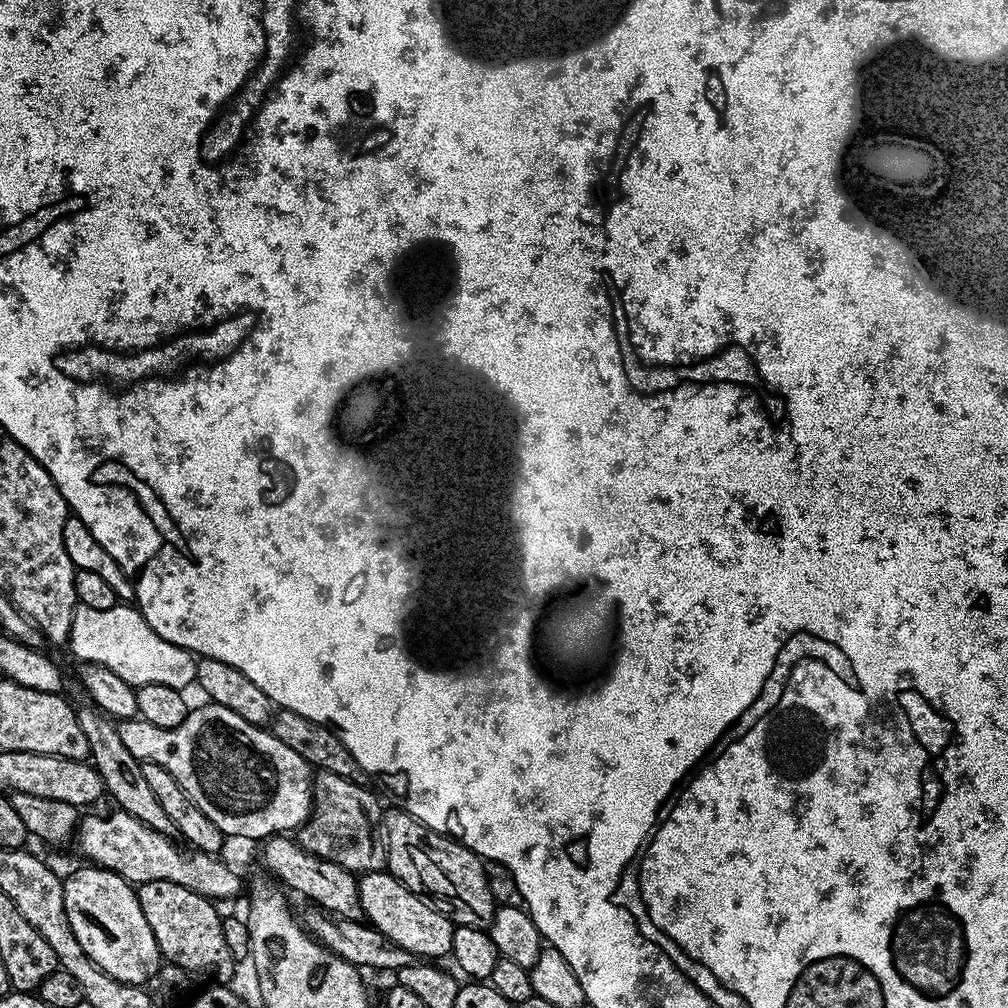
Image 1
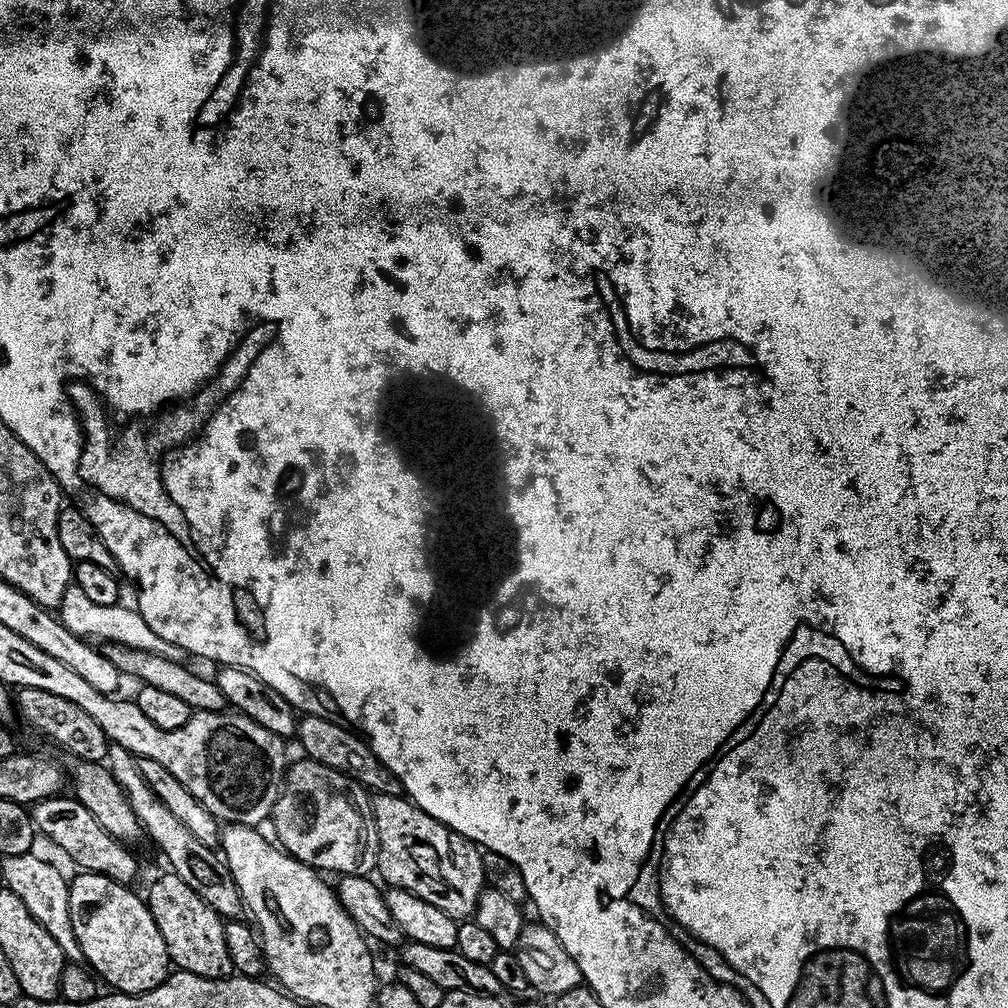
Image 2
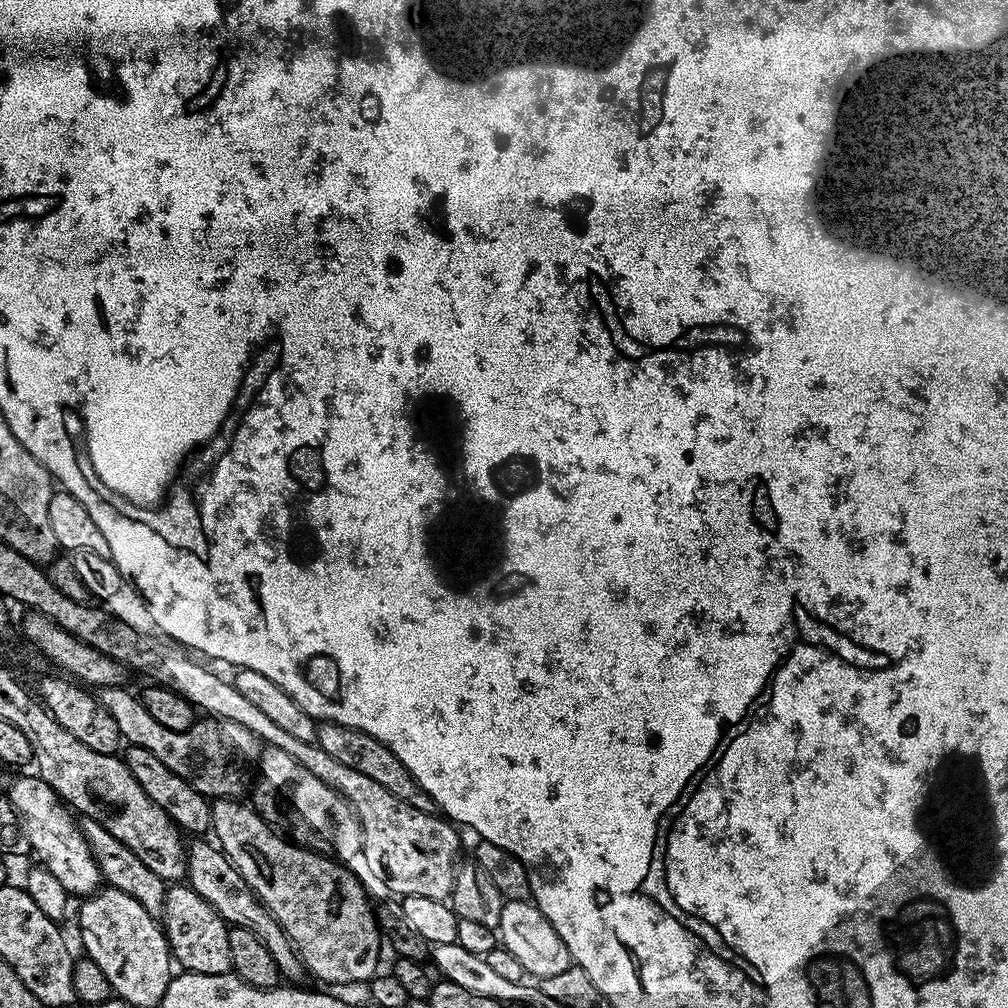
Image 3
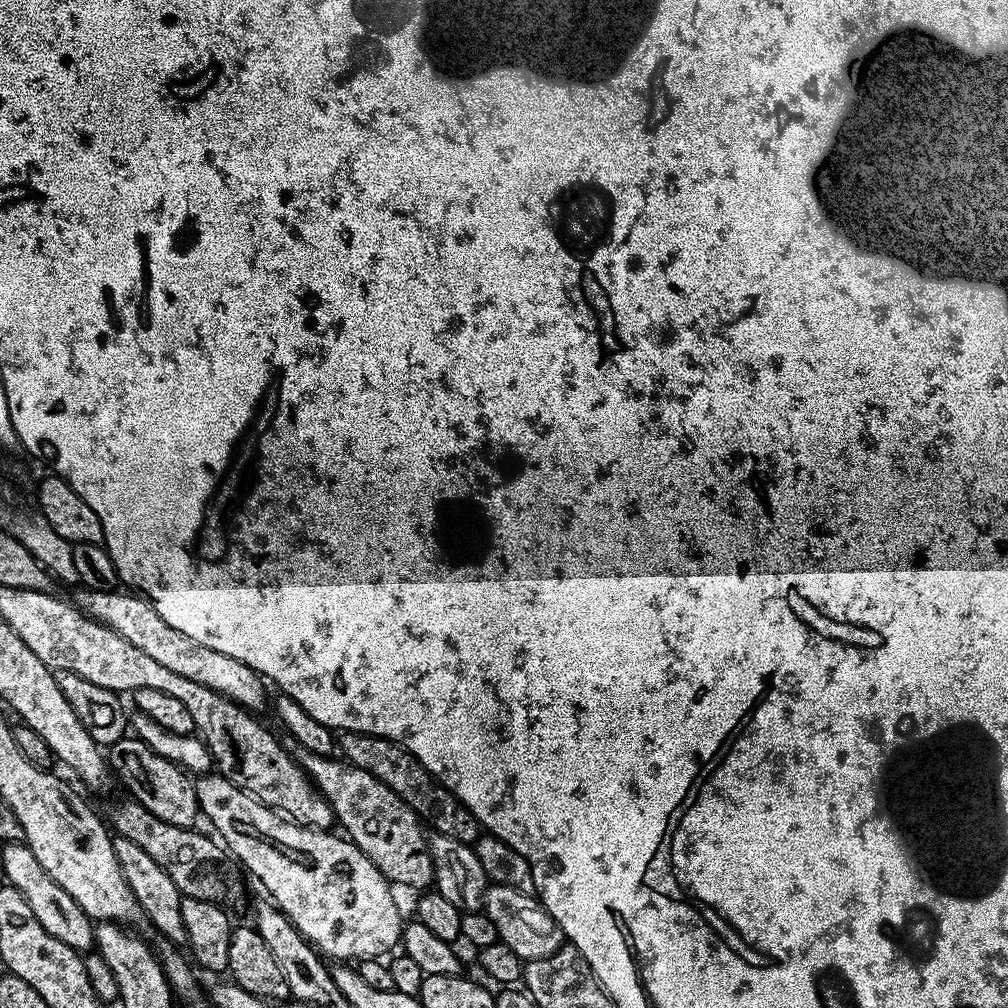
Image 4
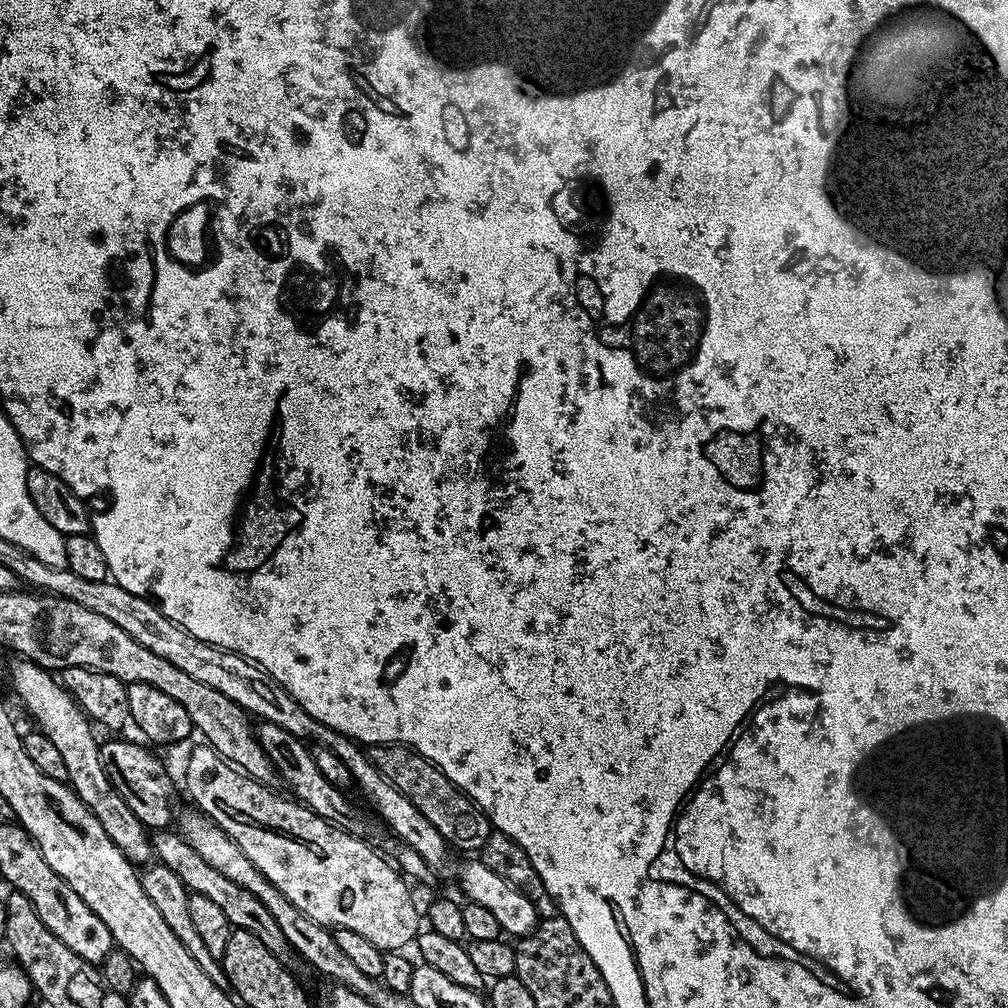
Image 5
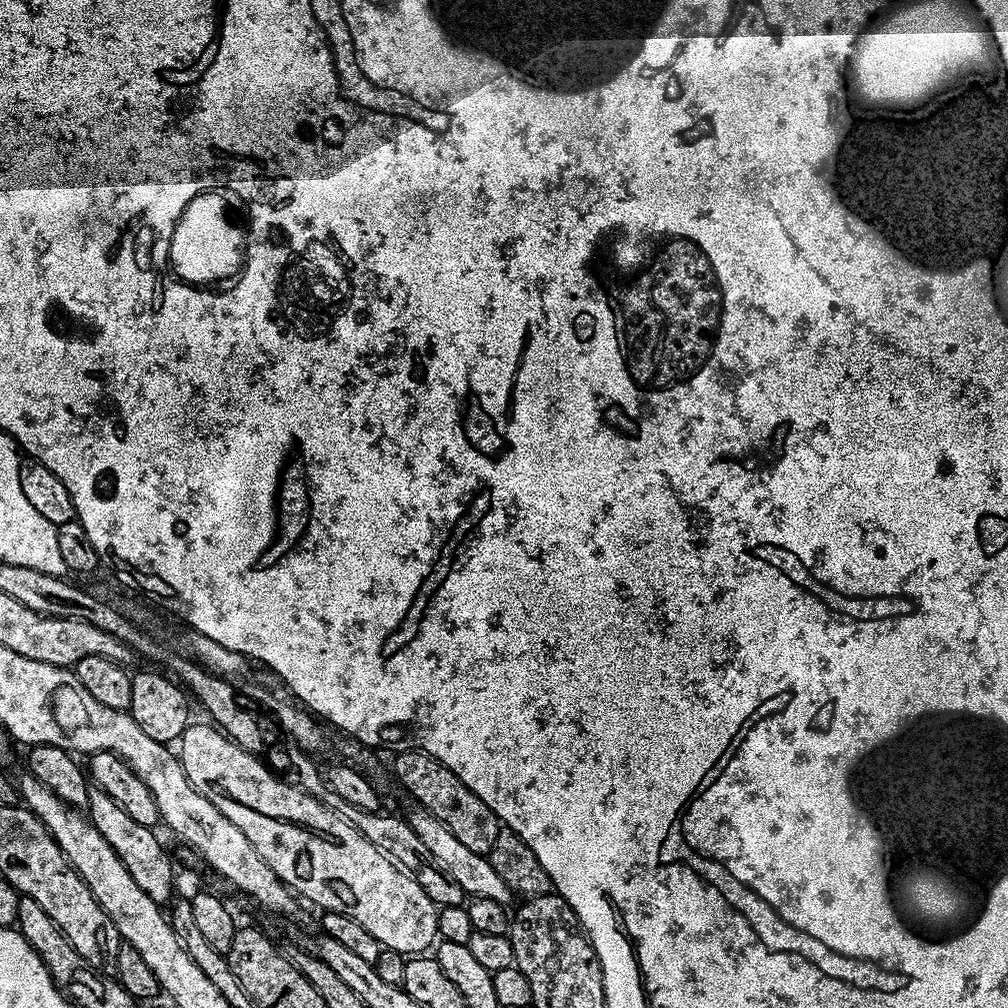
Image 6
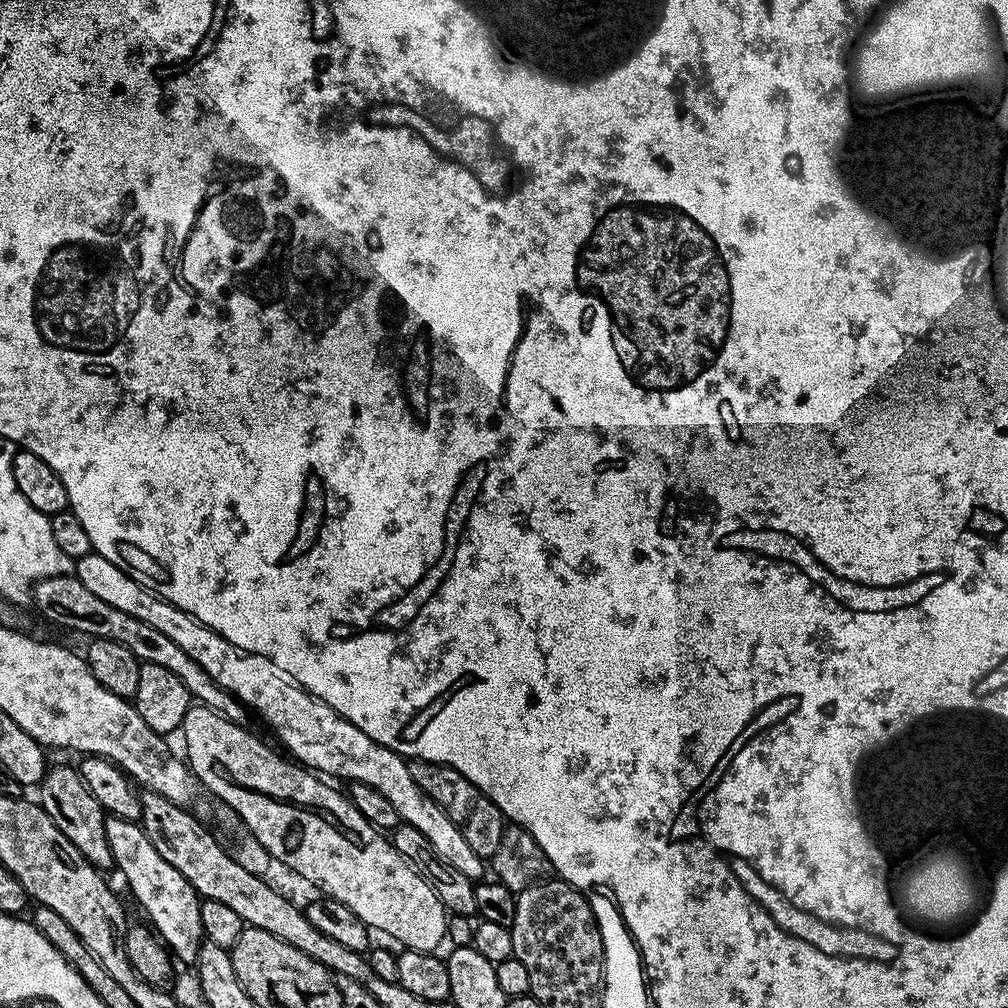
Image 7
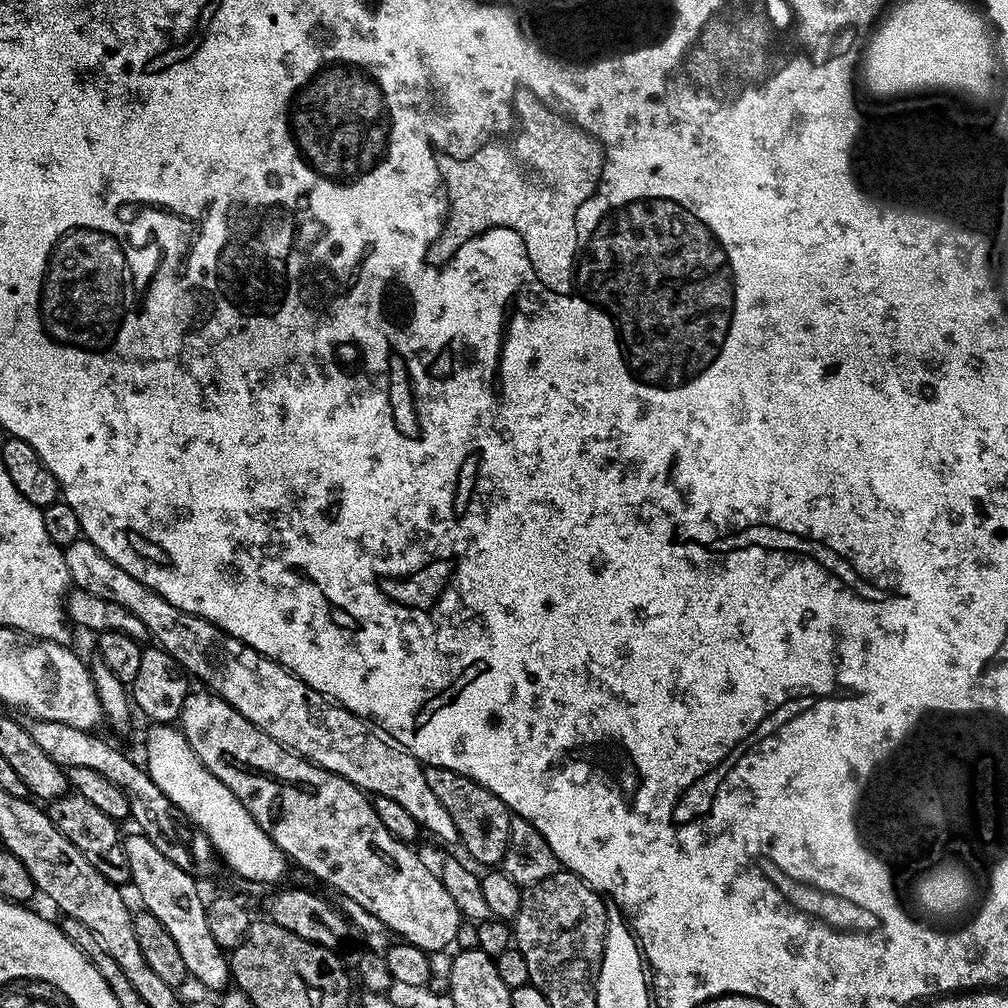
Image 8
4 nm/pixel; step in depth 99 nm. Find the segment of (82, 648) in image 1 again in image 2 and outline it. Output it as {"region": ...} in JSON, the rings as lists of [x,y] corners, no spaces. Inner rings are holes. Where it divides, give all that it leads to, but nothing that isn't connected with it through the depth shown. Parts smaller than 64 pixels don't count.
{"region":[[[73,582],[68,585],[66,594],[62,594],[58,615],[66,626],[66,630],[70,630],[76,636],[91,638],[96,642],[123,644],[125,648],[137,648],[154,654],[162,654],[171,660],[183,661],[185,659],[186,653],[182,649],[158,638],[158,634],[154,634],[154,630],[146,626],[146,622],[135,607],[124,607],[123,603],[98,606],[98,602],[90,602],[90,598],[86,598],[86,594],[82,594],[79,586]]]}

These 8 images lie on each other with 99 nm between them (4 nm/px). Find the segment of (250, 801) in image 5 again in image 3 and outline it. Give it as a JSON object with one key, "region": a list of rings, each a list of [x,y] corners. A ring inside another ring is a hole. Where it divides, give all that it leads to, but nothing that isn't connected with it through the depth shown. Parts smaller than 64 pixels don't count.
{"region":[[[236,798],[213,799],[210,804],[211,831],[216,831],[215,839],[220,851],[226,853],[228,861],[242,874],[242,878],[246,878],[257,898],[268,907],[268,913],[279,922],[284,933],[292,940],[305,969],[328,984],[371,981],[378,972],[376,963],[380,960],[382,929],[377,913],[372,913],[372,908],[368,905],[368,896],[364,893],[359,878],[348,869],[351,867],[292,843],[279,831],[274,830],[271,824],[265,822],[255,808],[247,803],[240,803],[244,802]]]}

